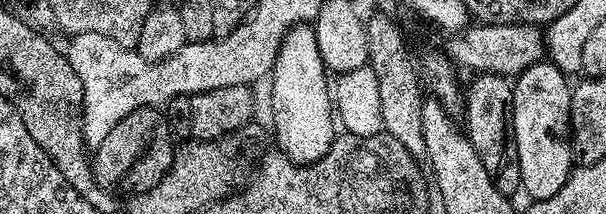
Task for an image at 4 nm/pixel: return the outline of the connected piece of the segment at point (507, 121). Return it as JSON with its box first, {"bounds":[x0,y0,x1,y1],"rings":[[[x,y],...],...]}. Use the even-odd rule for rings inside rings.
{"bounds":[463,71,522,196],"rings":[[[494,71],[477,73],[472,78],[473,84],[464,92],[465,110],[463,112],[463,119],[468,122],[465,127],[469,140],[479,161],[483,161],[483,169],[487,169],[487,177],[491,177],[495,189],[499,189],[507,196],[516,196],[516,191],[520,192],[522,185],[519,173],[519,149],[515,145],[513,136],[513,83],[506,76],[497,75]]]}

